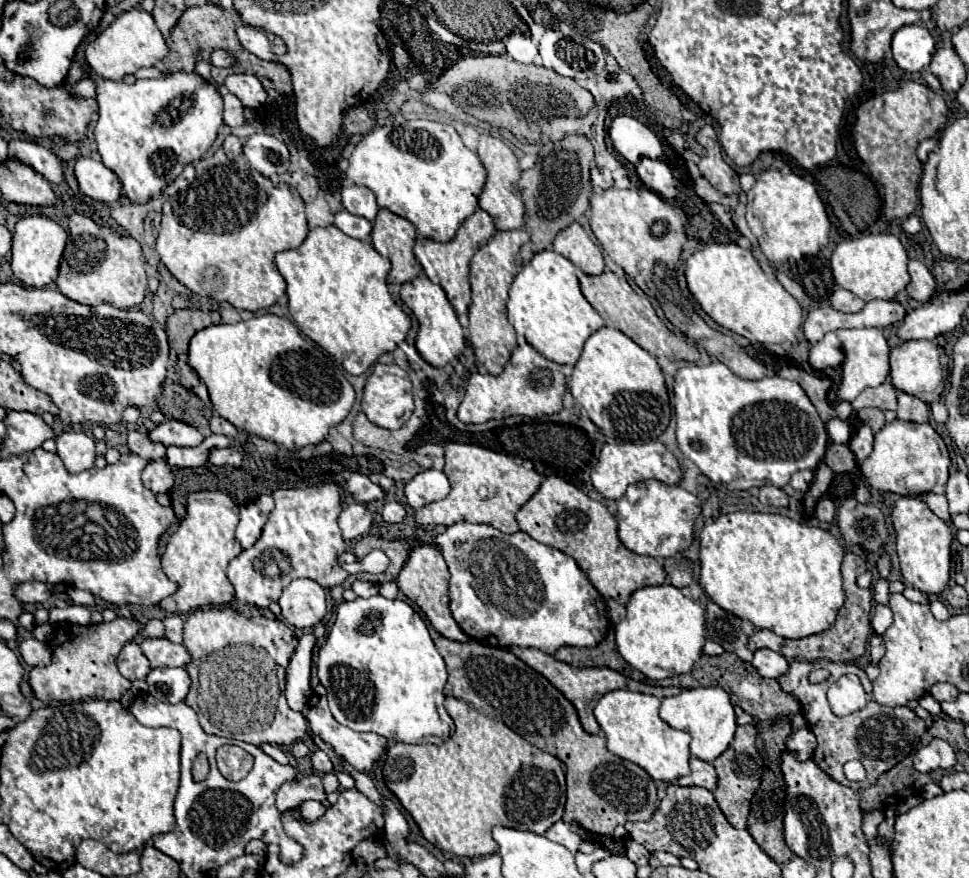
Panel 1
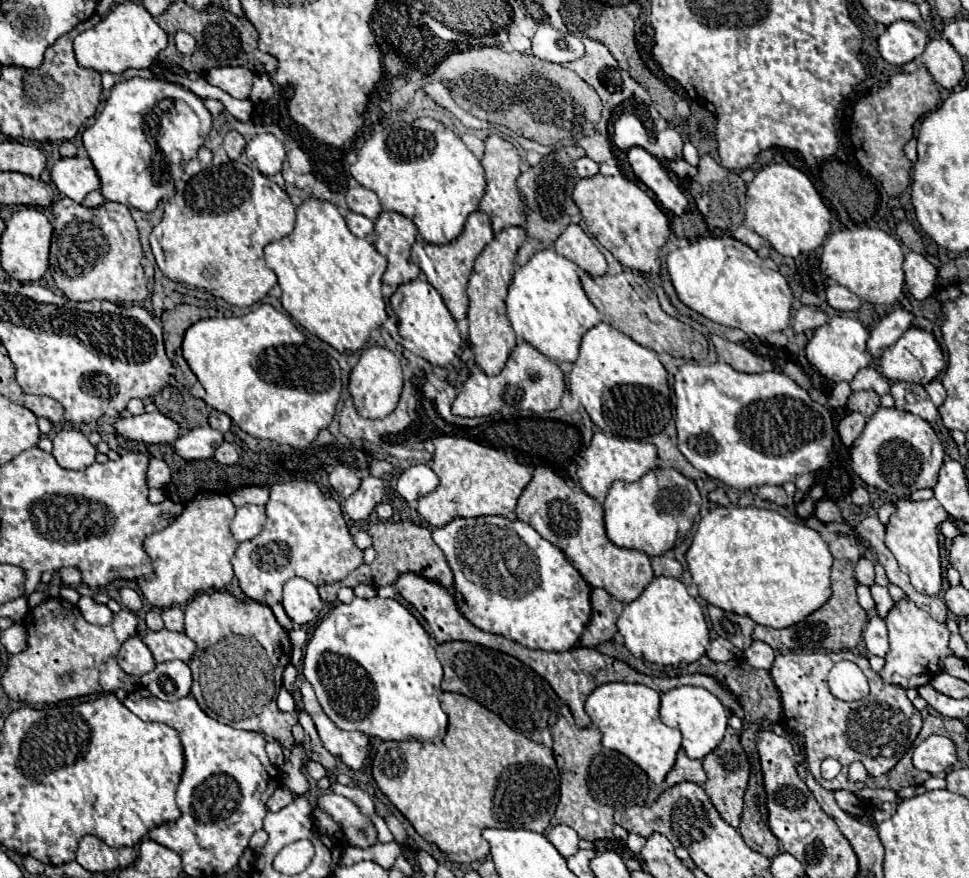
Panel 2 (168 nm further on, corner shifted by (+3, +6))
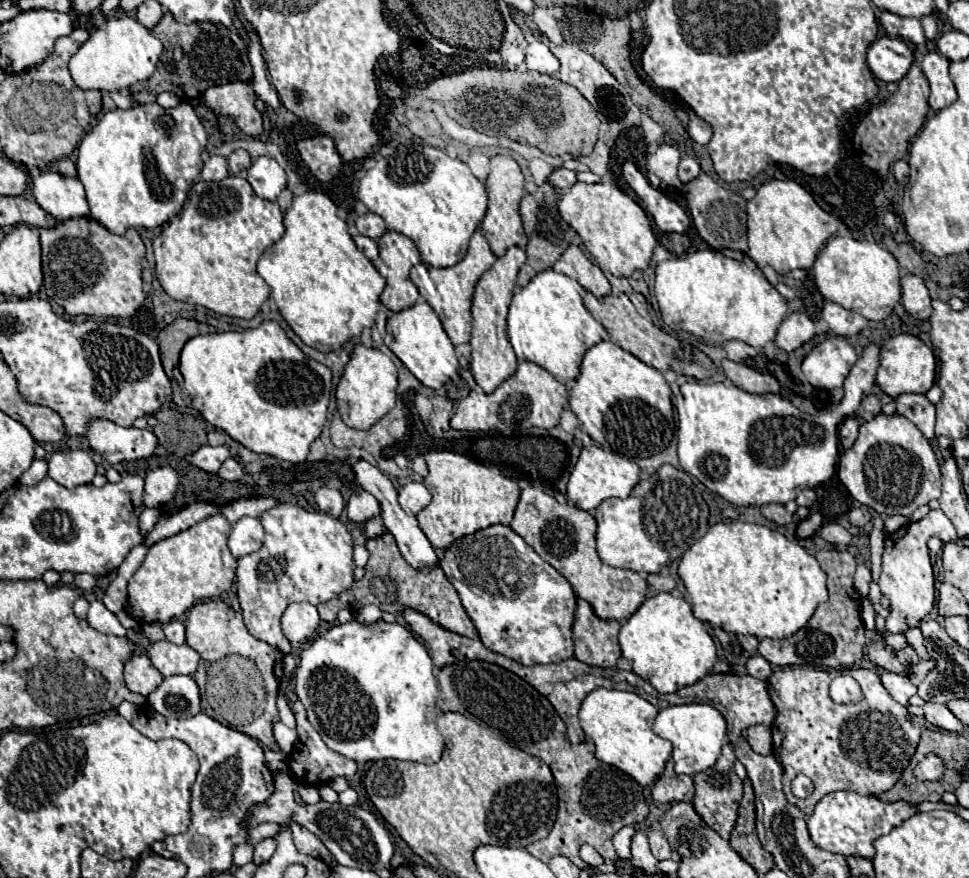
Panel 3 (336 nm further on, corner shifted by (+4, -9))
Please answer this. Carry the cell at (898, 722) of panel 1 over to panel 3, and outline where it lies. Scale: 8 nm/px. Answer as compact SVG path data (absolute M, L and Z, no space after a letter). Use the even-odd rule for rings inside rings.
M784 667L776 669L768 679L768 693L778 711L772 723L772 753L784 769L782 791L786 801L796 805L804 815L810 815L816 799L828 791L854 789L862 795L882 795L892 789L920 741L918 723L906 707L890 697L874 671L846 671L860 683L864 697L860 705L836 705L828 695L828 687L840 673L834 669ZM798 773L804 773L814 783L814 791L806 799L796 799L790 791L790 783Z

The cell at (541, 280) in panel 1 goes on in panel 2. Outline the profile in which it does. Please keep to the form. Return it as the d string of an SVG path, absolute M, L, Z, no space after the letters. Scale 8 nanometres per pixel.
M551 248L535 252L529 262L515 272L505 304L507 318L515 334L533 344L553 362L575 362L579 356L581 336L591 326L603 322L603 316L581 288L577 264L565 256L559 256Z

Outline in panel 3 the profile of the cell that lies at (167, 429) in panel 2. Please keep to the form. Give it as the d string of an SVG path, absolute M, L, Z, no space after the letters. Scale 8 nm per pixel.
M92 419L86 429L86 439L90 449L100 453L110 465L146 459L158 445L156 435L152 435L150 429L120 427L108 419Z

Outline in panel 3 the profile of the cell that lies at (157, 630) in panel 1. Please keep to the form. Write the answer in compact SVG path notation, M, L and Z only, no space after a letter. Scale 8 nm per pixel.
M150 623L150 625L142 625L144 635L154 643L154 641L162 641L164 639L164 631L160 623Z

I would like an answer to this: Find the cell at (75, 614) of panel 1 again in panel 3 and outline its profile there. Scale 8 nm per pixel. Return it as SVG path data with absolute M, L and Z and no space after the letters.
M102 601L90 603L88 623L90 623L96 631L106 633L106 635L126 635L126 629L124 629L122 623L118 621L118 617L116 617L112 611L108 611Z

